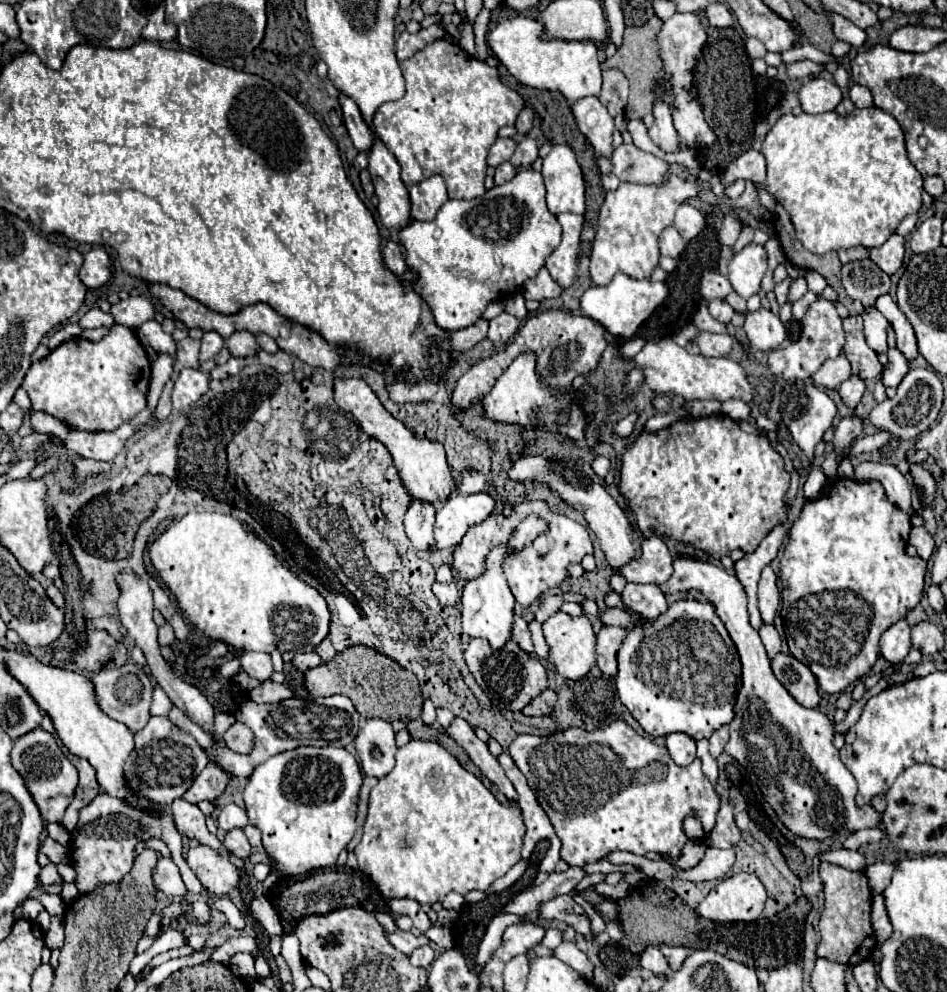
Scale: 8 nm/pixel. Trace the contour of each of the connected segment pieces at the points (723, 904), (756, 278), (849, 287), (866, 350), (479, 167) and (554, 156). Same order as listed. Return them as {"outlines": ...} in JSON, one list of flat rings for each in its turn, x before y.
{"outlines":[[[741,872,721,880,697,906,703,918,715,922,751,922,763,912,767,892,757,876]],[[747,244,729,264,729,274,737,274,737,294,739,296,753,296,761,288,761,278,767,270,767,250,761,244]],[[871,258,844,264,841,272,845,292,853,300,863,302,865,308,871,308,879,294,887,294,891,290,889,276,881,272,881,268]],[[849,316,843,322,847,342,845,342,845,356,851,362,853,374,857,374,863,380,873,380,883,372,881,362,877,360,877,352,871,350,863,336,863,318,861,316]],[[443,38,427,44,409,60,403,60,401,70,407,82,407,94,397,102,383,104,373,116,377,136,387,144,387,148,401,166,401,180,407,186,413,186,433,174,441,174,447,184,449,198,481,198,487,192,483,186,487,170,487,152,497,140,497,130,515,124,517,114,525,106,523,98,499,80,497,68,469,56,459,44]],[[555,144,543,160,541,170,547,186,547,208,551,214,585,212,585,182,575,152,567,144]]]}

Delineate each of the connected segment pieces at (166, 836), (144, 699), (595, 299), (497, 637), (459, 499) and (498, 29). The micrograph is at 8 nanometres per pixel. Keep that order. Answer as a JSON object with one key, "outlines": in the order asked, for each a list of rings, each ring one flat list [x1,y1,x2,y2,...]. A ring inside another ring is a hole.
{"outlines":[[[105,792,97,794,97,798,79,812,79,824,73,834,73,866,77,870,77,888,81,894,93,892,97,884,117,882,121,876,125,876,135,859,135,846,139,842,145,842,149,838,161,838,171,854,173,862,178,866,186,888,195,896,209,896,209,892,203,886,195,886,193,890,193,872,183,857,182,836,177,832,173,820,165,812,137,812,129,808,123,800,111,798],[85,860,85,862,83,862]],[[127,662,115,670,101,670,93,678,93,684,95,684,95,692,97,692,97,700,101,708,111,718,123,722,131,732,139,732,141,728,145,728,145,724,151,718,149,706,151,706,151,696,153,696,153,684,139,664]],[[619,272,611,284,607,286,593,286,581,296,581,310,585,316,601,322,609,334,617,338,633,338,637,328,655,312,659,304,669,296,669,288,665,282,653,280,635,280,623,272]],[[495,548,489,554,487,560,487,572,485,576,471,580,463,588,461,604,463,604,463,632,469,634,471,638,485,638,491,648,503,648,511,640,511,626,513,626,513,608,515,608,515,598,507,586,507,580,501,572,501,556,507,552,507,548]],[[451,494,437,510,437,520,433,526,435,532,435,548,451,548,457,546,467,532,467,528,475,522,481,522,489,512,495,510,495,500,485,494]],[[515,16,499,22,487,36,487,44,505,64,505,68,525,86,561,92,567,102,575,102,581,96,599,96,601,90,601,62,597,58,597,46,593,40,571,42,559,38,547,38,541,22]]]}

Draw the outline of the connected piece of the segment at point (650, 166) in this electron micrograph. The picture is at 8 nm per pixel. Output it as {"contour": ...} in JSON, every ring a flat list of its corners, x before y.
{"contour":[[633,142,621,144,613,150,611,156,613,174,621,182,635,182,635,184,659,184,663,174,667,172,667,162,659,160,657,156,639,150]]}

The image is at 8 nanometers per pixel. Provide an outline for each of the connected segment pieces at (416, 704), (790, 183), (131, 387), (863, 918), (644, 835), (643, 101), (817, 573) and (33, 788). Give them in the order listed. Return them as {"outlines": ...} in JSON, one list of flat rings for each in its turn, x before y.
{"outlines":[[[351,646,333,656,329,662,305,672,305,686,313,698,345,694,361,716,377,716,383,720,413,720,421,716,423,696,417,676,403,666,399,666,389,656,377,652,369,646]],[[875,106,871,108,855,108,849,116,839,116,837,112,825,112,825,114,783,114,773,128,769,130,769,134,763,140,763,156,767,160,767,188,769,192,779,200,779,204,791,214,791,220,795,224,797,230,797,238,803,242,803,246,807,250,811,250,813,254,825,254,829,250,839,250,839,248,851,248,851,246,881,246,889,234,893,234,899,226,899,222,913,212,919,212,921,208,921,192,923,192,923,176,917,172,917,168,913,168,911,160,907,158,907,150,905,150,905,138,903,138,903,130,899,126,899,122,887,114,885,110,879,110]],[[111,326,111,332,101,338,99,342,85,340,81,336,71,338,63,342,59,348,49,352,47,358,41,362,33,362,25,380,23,388,31,398,31,412,43,410,55,418,59,418,63,424,67,424,73,430,117,430,123,422,131,420,137,412,141,412,147,404,145,394,149,386,149,360,139,344,135,332,127,326]],[[821,862,821,880,825,884,825,910,819,920,821,940,817,956,855,966,867,960,875,948,875,936,871,928,871,888,865,872,851,872,837,864]],[[615,720,595,732,567,728,545,738,523,734,511,742,509,754,517,768,525,774,529,788,533,788,541,808,547,812,559,840,563,842,561,858,569,866,585,866,589,862,605,860,615,850,625,850,639,856,657,852,677,858,689,840,683,830,687,816,697,816,705,832,715,828,719,794,703,774,701,760,695,758,689,766,677,766,665,746,659,746,637,734,625,720]],[[651,16,645,24,641,26,627,26,625,28,625,36,623,36,623,44,617,48,617,54,609,60,605,60,603,68,617,68,621,70,627,80,629,80,629,104,625,106,625,116,627,118,643,118,651,112,651,106,653,106,653,100,655,96,649,92,649,80,661,80,663,84,663,90,665,90,665,98,667,96,667,86,665,86,665,80,663,80,663,68,661,68,661,58,659,58,659,52,657,52,657,42,655,42,655,36,661,28,661,18,657,16]],[[837,478,835,480,835,490,829,496,821,496,817,500,811,500,805,504,801,518,793,524,791,532,789,532,789,544,785,546,783,558,781,558,781,584,783,584,783,604,781,604,781,618,783,618,783,626,785,626,785,638,789,644,791,654,807,664,811,672,817,678,817,684,823,692,827,694,839,694,843,692,847,686,855,684,857,680,861,680,875,664,875,660,881,656,881,648,879,648,879,638,881,634,897,620,905,618,919,602,923,596,923,578,925,578,925,570,927,570,927,562,919,556,911,558,905,552,907,546,907,538,909,538,909,530,911,530,911,520,905,512,901,512,895,504,891,504,885,496,885,490,881,488,881,484,877,482,855,482,855,480,845,480,845,478]],[[37,728,37,730,15,740,15,746,11,750,11,760,13,760,15,770,23,776,29,792,37,800,43,820,45,822,61,822,61,814,73,800,75,783,78,783,78,772,73,768,73,764,65,758,65,754,57,746,55,738,49,732]]]}

